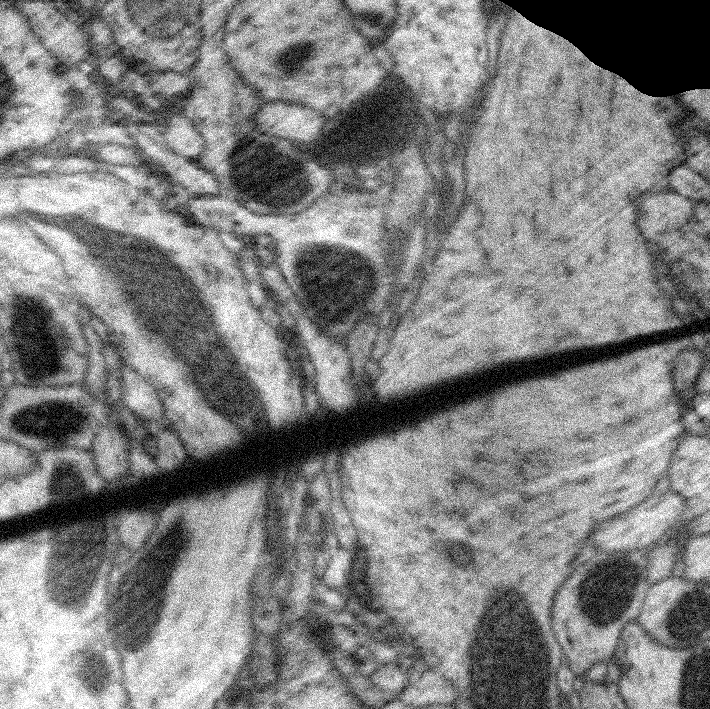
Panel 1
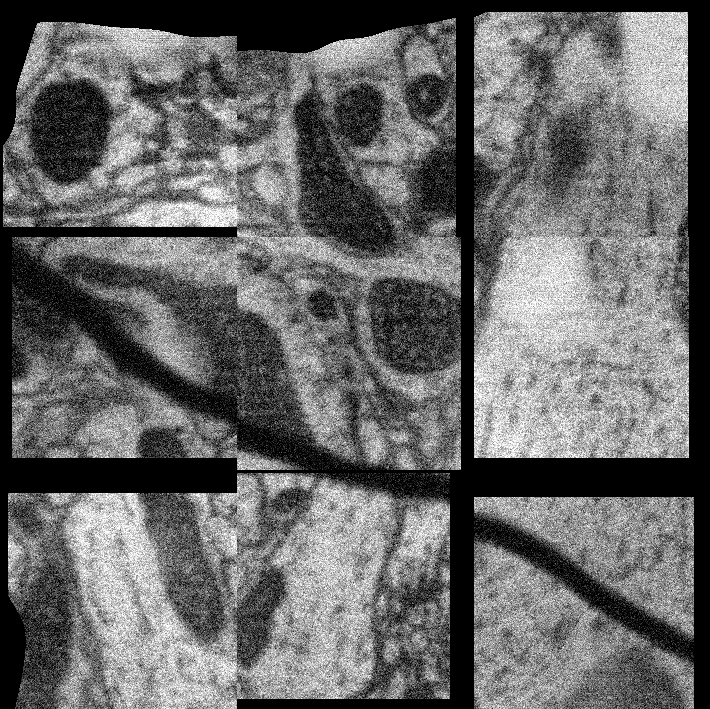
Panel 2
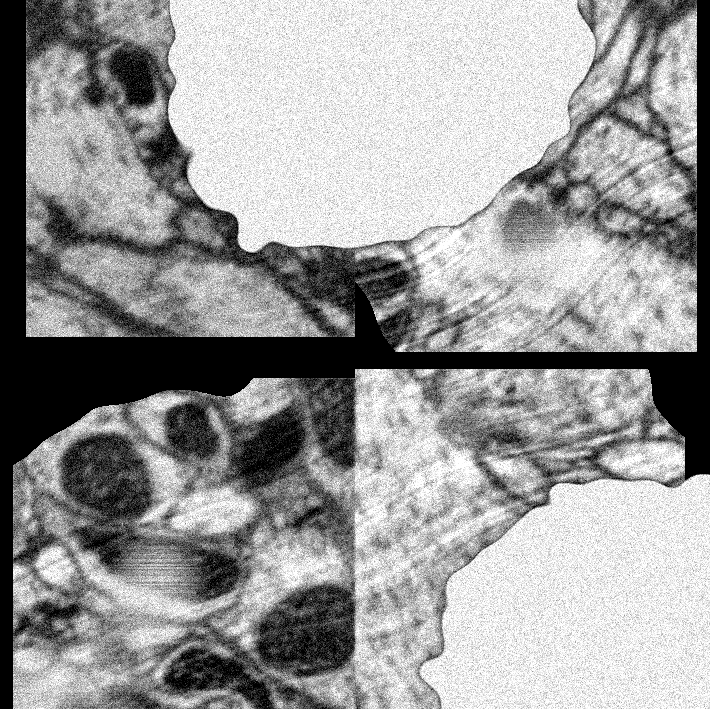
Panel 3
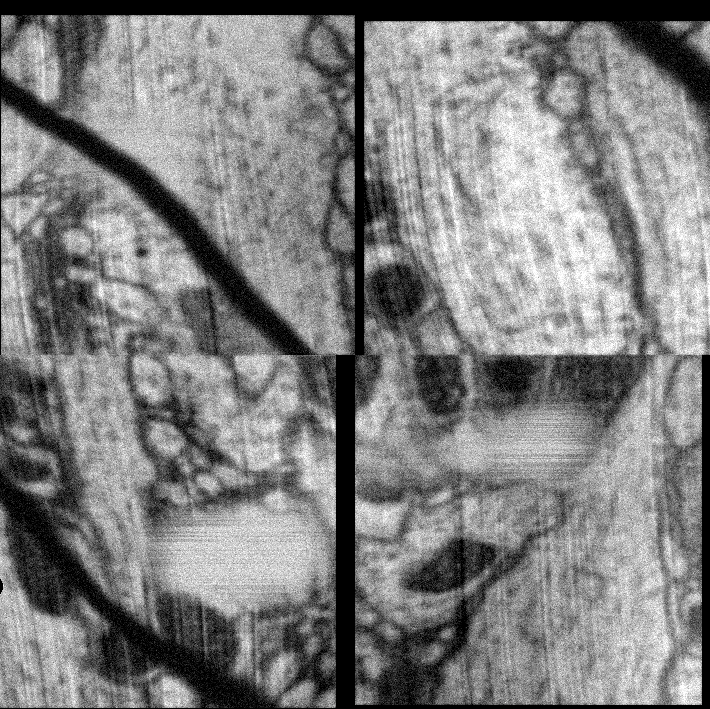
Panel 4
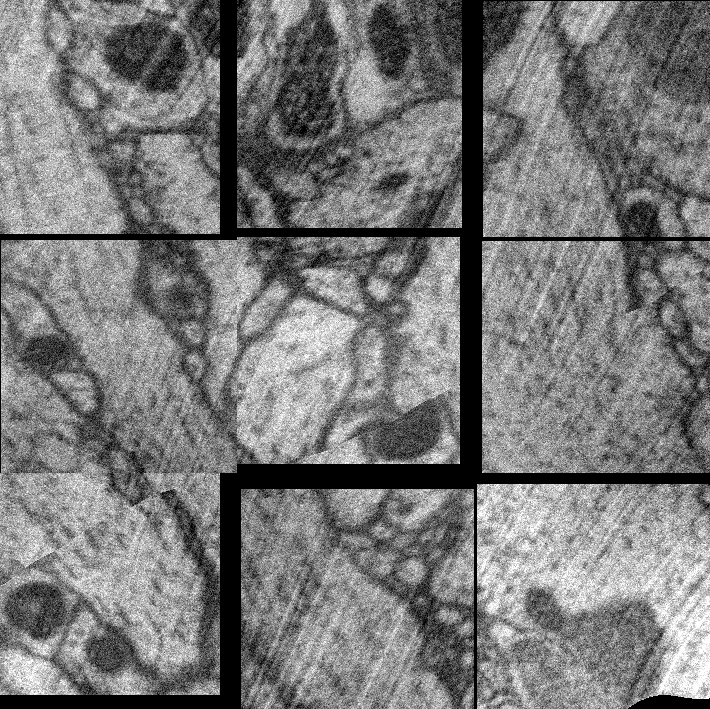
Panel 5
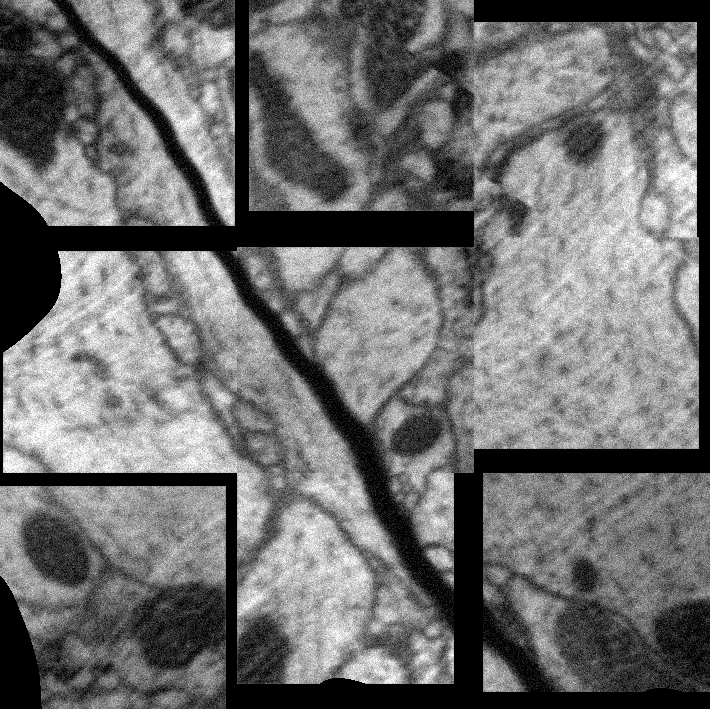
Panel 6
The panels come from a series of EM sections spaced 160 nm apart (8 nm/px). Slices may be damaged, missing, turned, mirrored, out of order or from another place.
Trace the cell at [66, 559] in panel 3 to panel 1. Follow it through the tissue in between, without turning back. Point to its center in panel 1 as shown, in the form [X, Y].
[183, 138]

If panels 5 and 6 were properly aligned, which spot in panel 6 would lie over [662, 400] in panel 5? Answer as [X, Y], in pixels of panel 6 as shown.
[679, 308]

